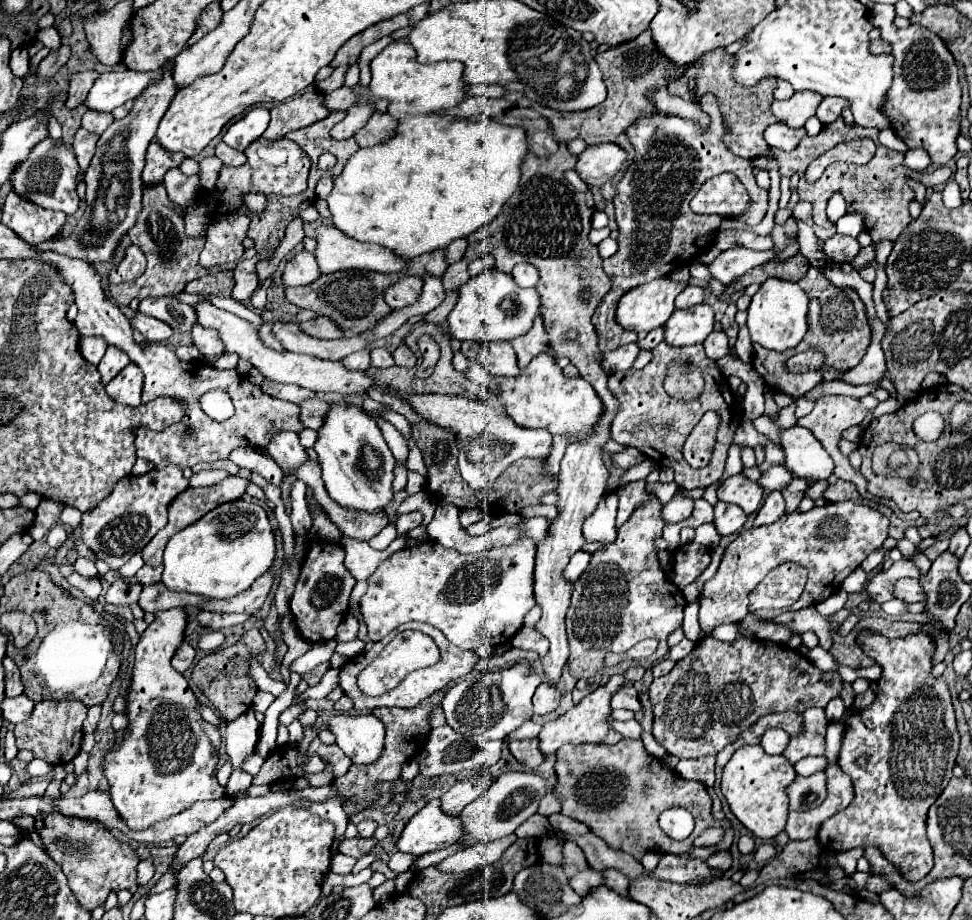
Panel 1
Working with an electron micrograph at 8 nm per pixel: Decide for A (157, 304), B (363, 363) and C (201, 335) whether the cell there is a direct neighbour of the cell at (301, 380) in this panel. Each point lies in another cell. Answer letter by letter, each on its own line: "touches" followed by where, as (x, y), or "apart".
A: touches (196, 314)
B: touches (350, 368)
C: touches (213, 330)

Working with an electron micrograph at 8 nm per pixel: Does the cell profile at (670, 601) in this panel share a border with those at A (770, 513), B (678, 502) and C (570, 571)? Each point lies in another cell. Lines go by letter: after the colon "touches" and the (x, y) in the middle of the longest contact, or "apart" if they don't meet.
A: apart
B: touches (660, 515)
C: touches (584, 570)

